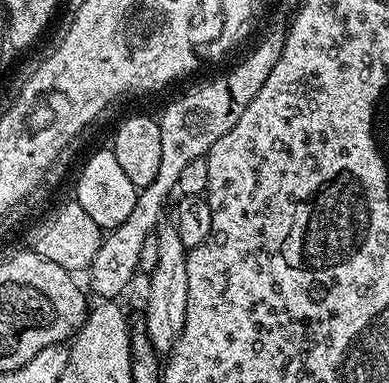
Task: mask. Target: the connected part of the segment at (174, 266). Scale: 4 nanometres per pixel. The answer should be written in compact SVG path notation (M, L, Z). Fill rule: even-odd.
M163 223L155 229L153 246L157 249L157 265L146 278L147 281L147 334L155 352L166 355L175 346L185 321L185 307L189 297L189 271L187 270L188 250L177 236L174 224Z

